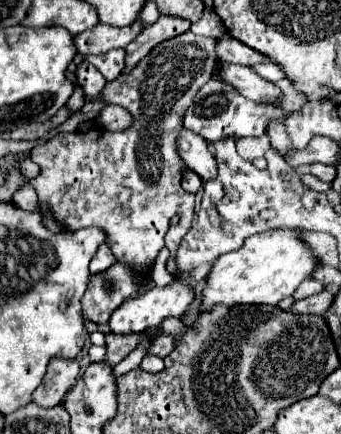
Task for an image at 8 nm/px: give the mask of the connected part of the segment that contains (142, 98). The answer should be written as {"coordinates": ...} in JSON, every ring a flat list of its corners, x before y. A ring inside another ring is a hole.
{"coordinates":[[186,31,174,39,162,41,142,61,138,61,138,65,130,73,120,73,114,81,106,83,106,89,102,93,104,101,126,107,126,111,132,115,132,125,128,129,108,131,96,127,88,133,60,133,48,139,44,145,34,147,30,153,30,159,40,165,40,173,30,181,30,185,36,189,38,199,50,205,54,217,68,231,92,225,104,229,108,233,108,245,116,259,142,277,148,277,158,251,164,247,164,235,170,227,170,219,174,215,188,213,188,209,192,209,194,213,194,195,186,193,180,187,186,163,178,155,176,139,184,127,182,117,188,105,192,103,198,89,206,85,208,79,212,79,216,67,216,39,200,37,192,31]]}

